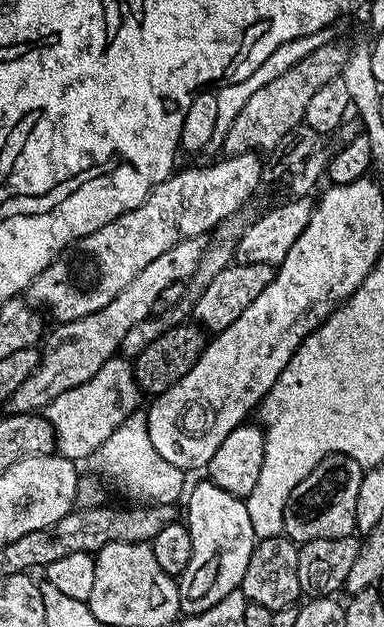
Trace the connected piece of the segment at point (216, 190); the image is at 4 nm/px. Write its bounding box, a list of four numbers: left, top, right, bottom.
[28,152,263,323]

